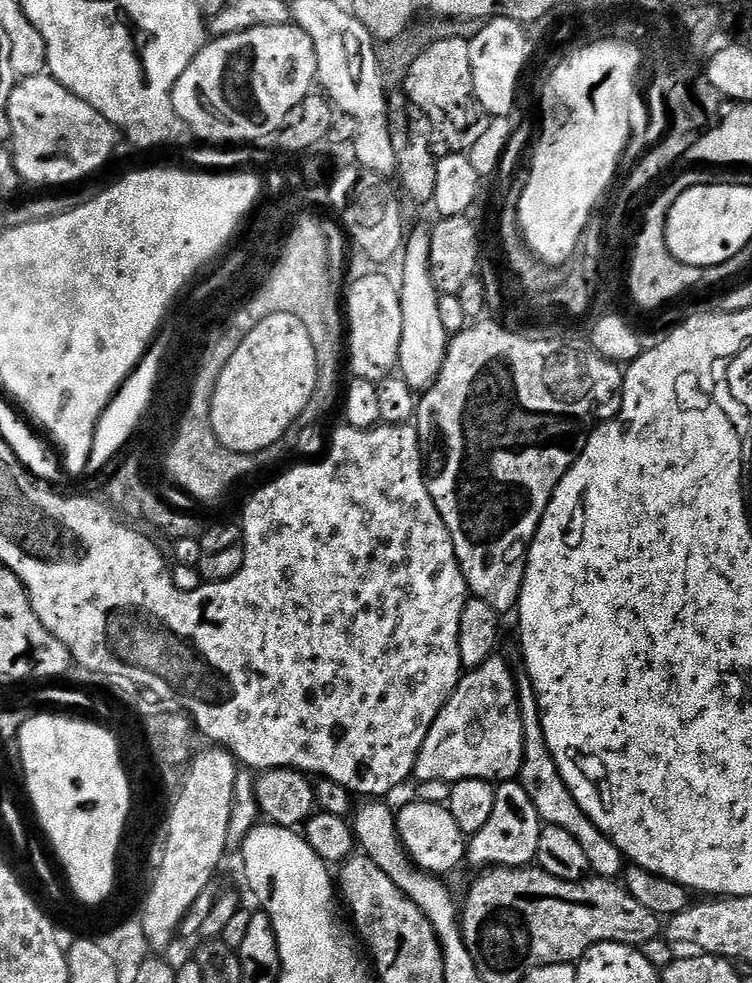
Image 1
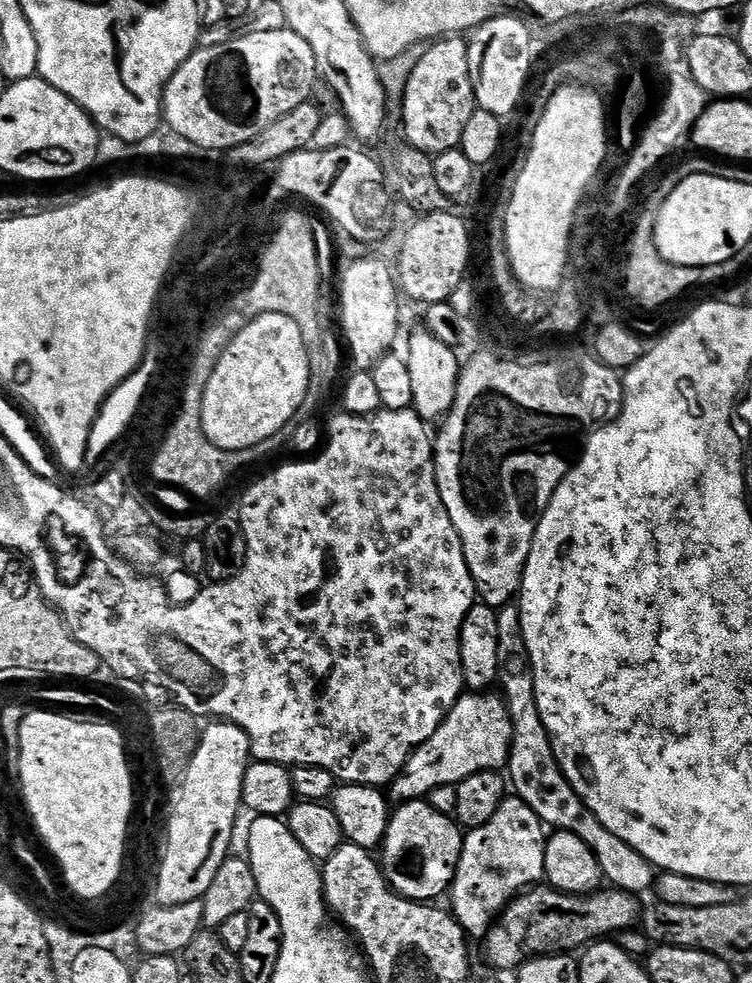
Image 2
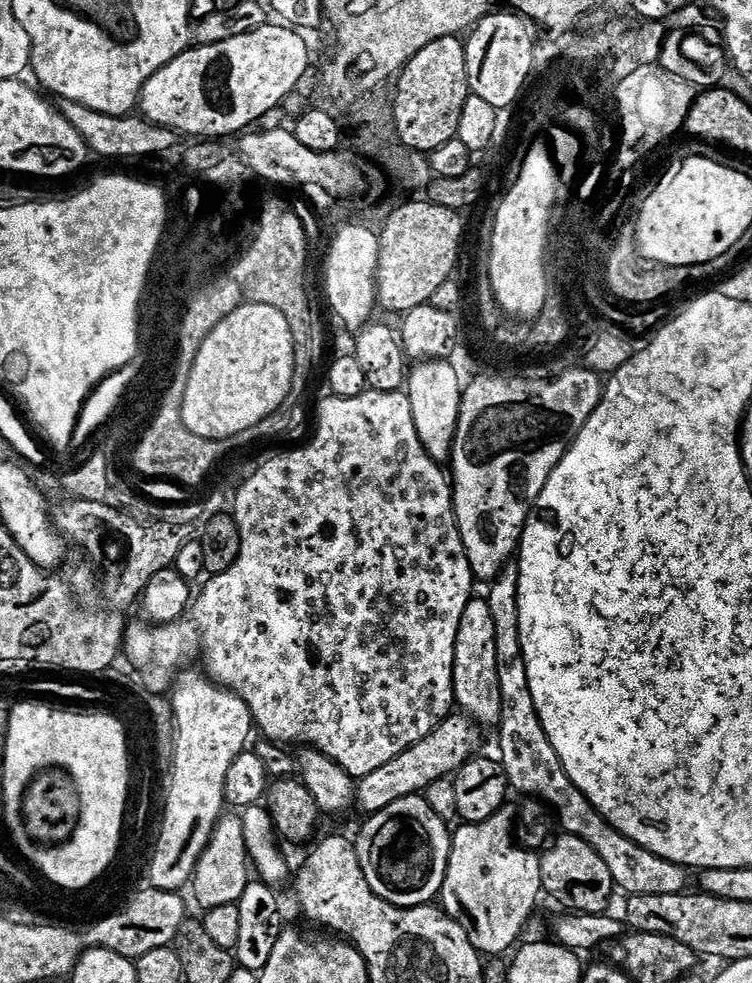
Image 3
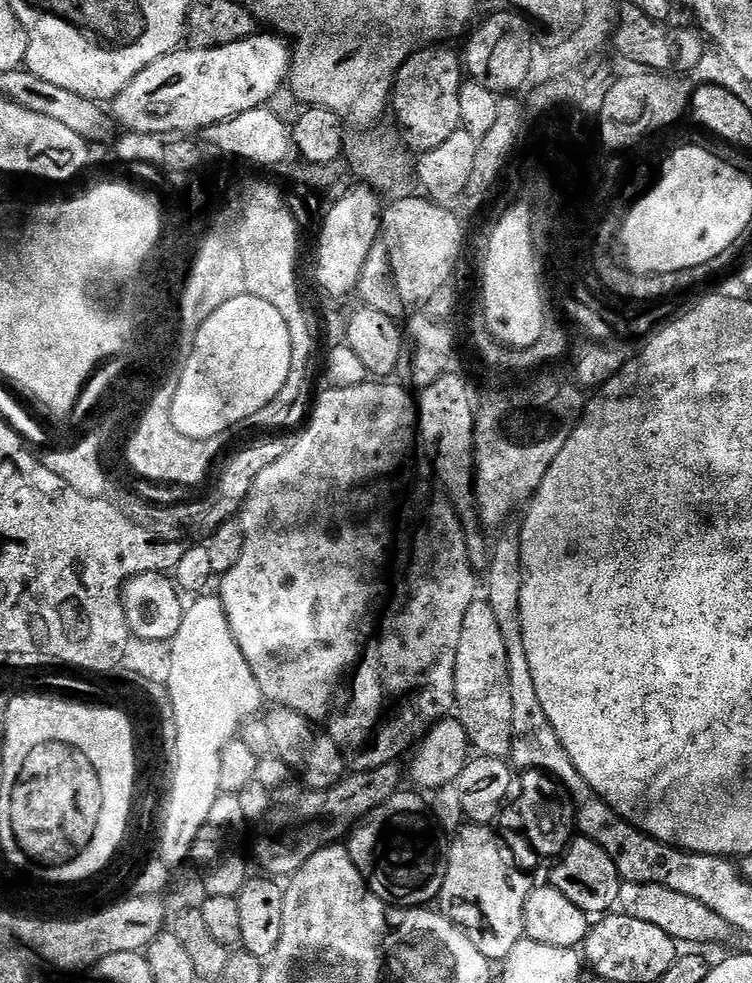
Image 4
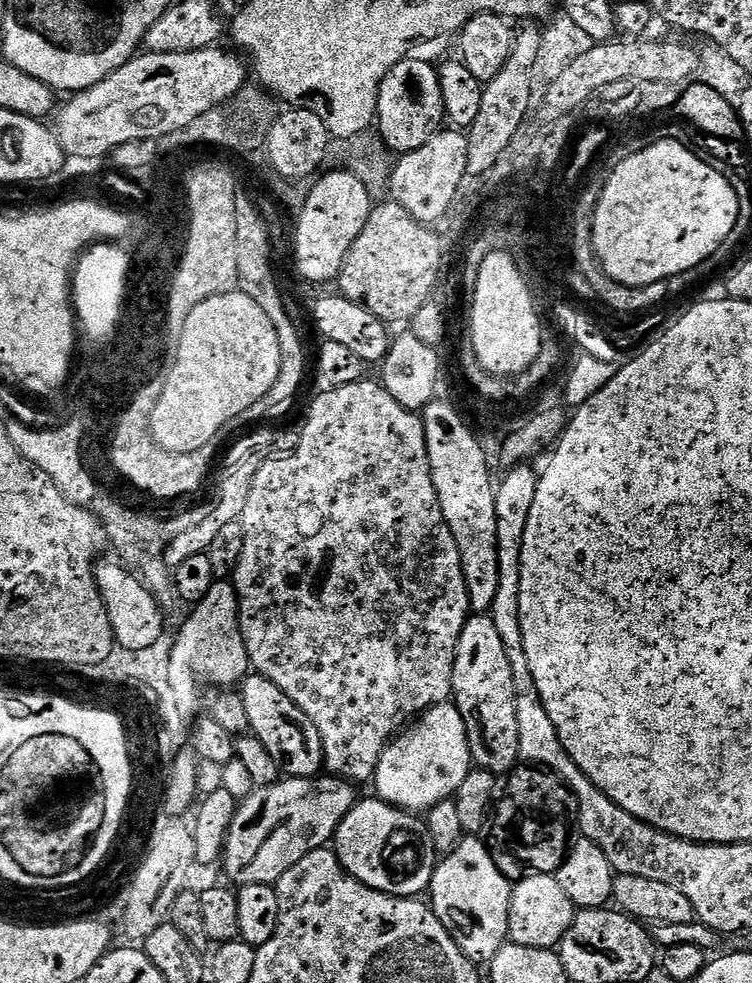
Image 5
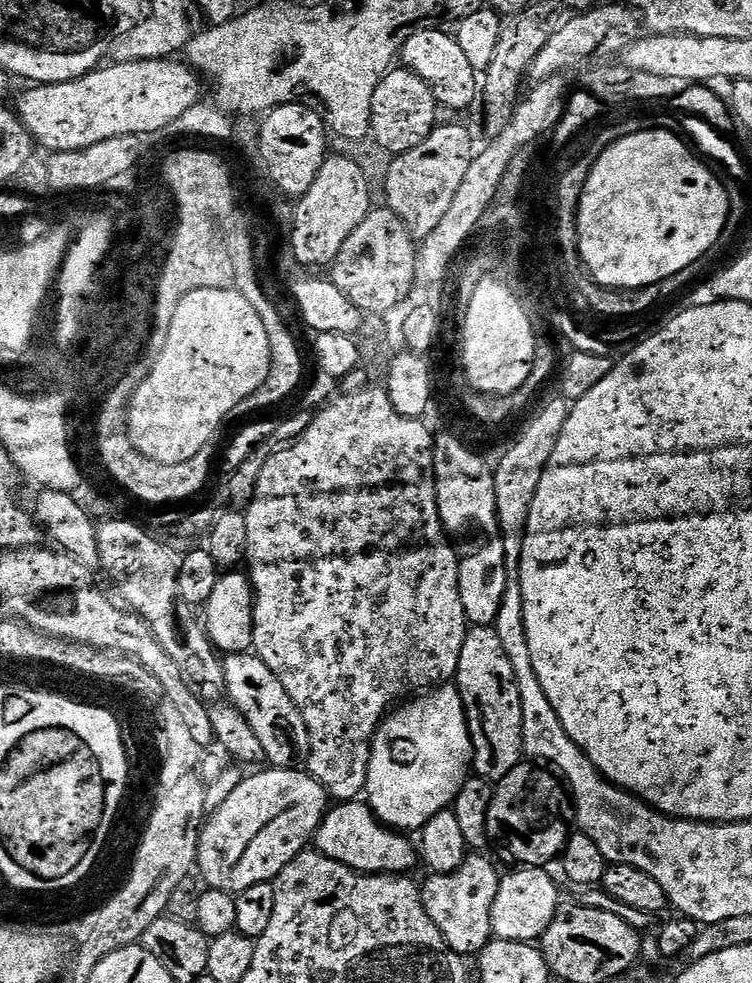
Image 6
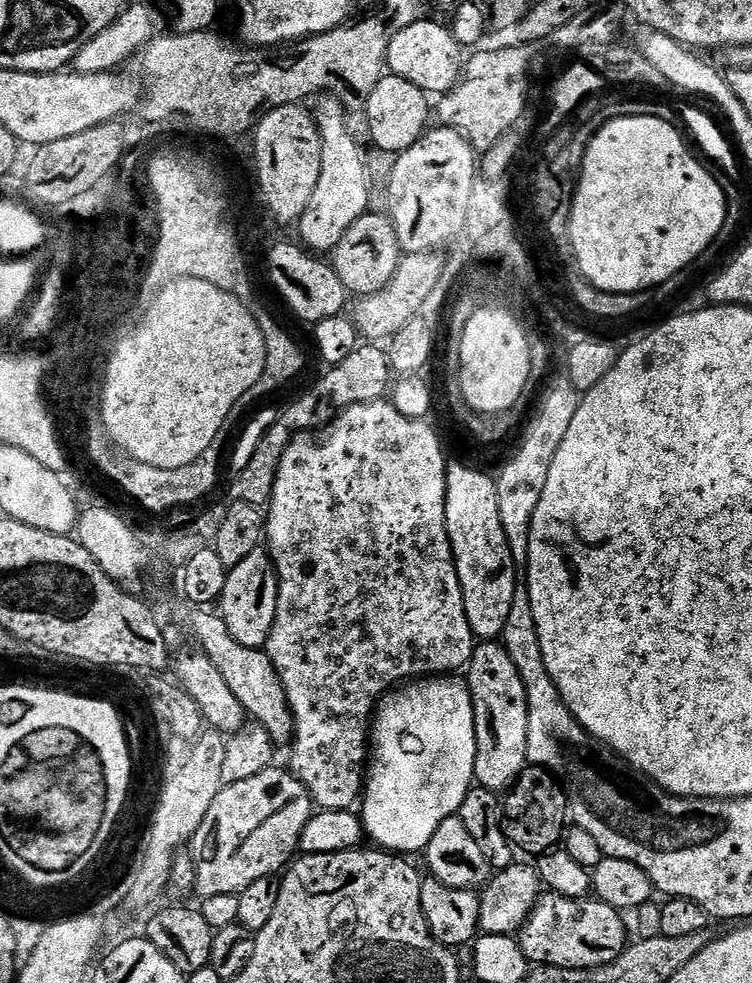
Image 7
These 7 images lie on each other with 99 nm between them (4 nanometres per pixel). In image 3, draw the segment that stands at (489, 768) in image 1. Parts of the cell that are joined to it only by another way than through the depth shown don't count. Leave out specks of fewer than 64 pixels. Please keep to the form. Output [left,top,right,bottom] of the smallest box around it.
[356,714,481,814]

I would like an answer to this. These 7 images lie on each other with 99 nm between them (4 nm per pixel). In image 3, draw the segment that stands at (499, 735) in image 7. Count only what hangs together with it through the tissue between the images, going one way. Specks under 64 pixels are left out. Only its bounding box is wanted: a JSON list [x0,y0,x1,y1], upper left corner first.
[452,598,502,726]

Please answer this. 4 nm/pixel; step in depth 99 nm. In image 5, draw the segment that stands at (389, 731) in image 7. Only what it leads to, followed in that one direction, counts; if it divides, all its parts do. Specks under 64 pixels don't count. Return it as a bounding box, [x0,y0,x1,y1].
[374,703,473,814]

